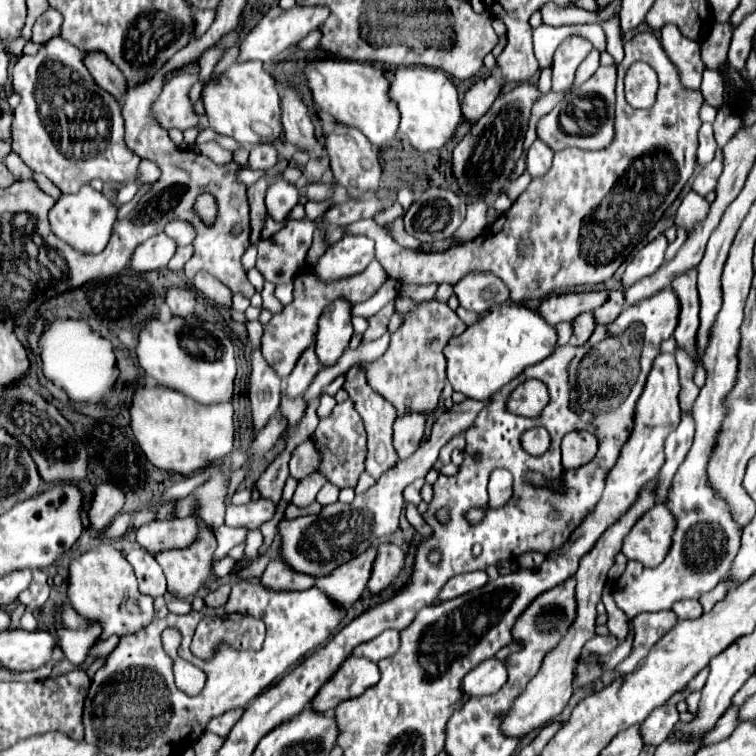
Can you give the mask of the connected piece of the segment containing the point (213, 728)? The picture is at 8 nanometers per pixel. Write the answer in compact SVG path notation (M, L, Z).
M238 710L238 712L226 712L226 714L210 720L210 724L206 726L206 730L212 732L212 734L218 734L218 736L228 736L228 732L240 720L240 716L242 716L242 710Z

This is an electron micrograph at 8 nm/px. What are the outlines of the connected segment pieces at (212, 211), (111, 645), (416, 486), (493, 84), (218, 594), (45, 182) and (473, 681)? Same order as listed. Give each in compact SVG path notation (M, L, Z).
M202 194L196 200L196 212L200 218L204 220L214 220L216 216L216 204L214 204L214 198L210 194Z
M110 636L110 638L98 642L96 646L92 646L88 654L96 656L96 658L106 658L106 656L108 656L116 646L118 646L118 642L120 642L120 636Z
M416 480L414 484L410 484L408 488L406 488L406 492L404 492L404 500L408 502L408 504L414 504L414 506L418 506L420 502L422 502L422 496L420 496L420 488L424 486L424 480Z
M486 78L476 82L472 88L468 88L462 96L462 122L464 124L474 124L484 112L492 106L500 92L500 82L496 78Z
M227 584L219 586L216 590L211 591L205 598L205 604L208 607L219 607L224 605L231 592L231 587Z
M34 172L34 182L38 184L38 188L42 190L42 192L46 192L46 194L50 194L52 198L58 198L60 196L60 190L46 178L46 176L42 176L42 174L38 174L38 172Z
M488 658L466 674L466 680L462 680L462 688L470 696L484 696L498 692L506 684L506 680L508 680L506 660Z

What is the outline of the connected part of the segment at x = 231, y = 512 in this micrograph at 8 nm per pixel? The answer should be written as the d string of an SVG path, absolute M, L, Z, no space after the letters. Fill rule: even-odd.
M260 498L258 502L250 502L250 504L230 504L226 508L226 524L232 528L238 526L246 526L248 530L256 530L260 528L264 522L268 522L270 518L274 518L274 512L278 510L278 504Z

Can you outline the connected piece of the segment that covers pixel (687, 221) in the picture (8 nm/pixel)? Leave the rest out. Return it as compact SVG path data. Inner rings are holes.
M688 192L678 208L676 214L676 226L686 226L686 230L690 230L694 226L694 222L702 220L702 216L706 216L708 212L708 202L696 194L696 192Z

